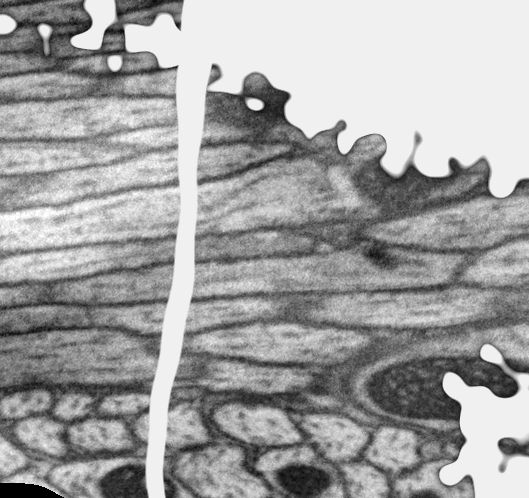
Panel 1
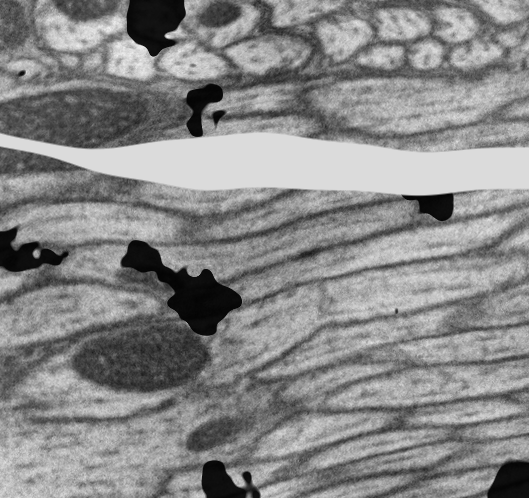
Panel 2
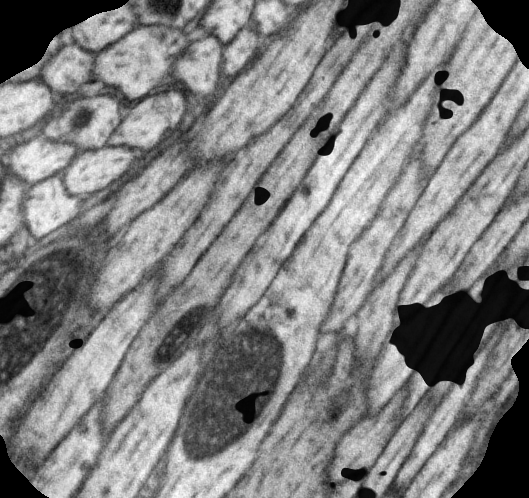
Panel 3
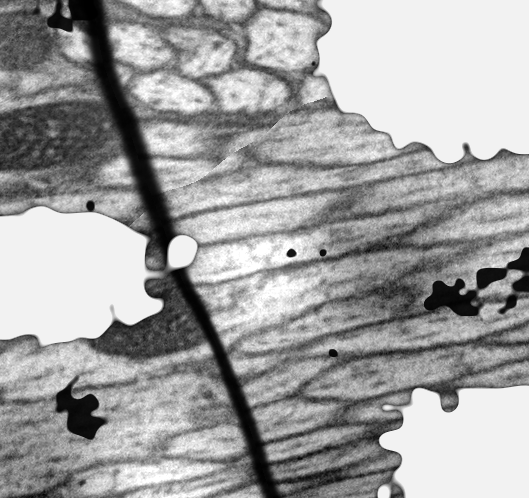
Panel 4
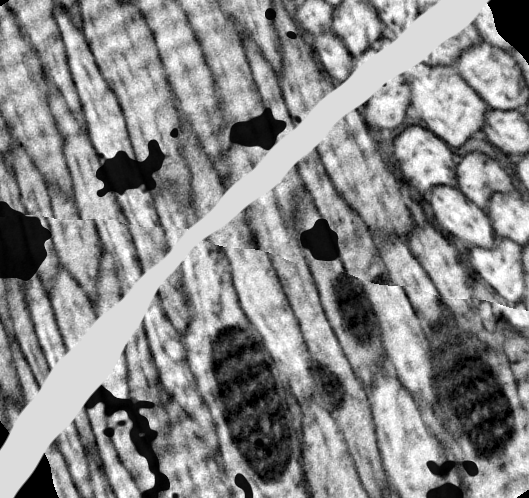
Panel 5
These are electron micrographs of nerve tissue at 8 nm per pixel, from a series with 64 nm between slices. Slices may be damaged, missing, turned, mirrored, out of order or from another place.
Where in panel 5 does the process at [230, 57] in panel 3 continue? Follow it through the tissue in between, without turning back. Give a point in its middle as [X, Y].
[329, 50]

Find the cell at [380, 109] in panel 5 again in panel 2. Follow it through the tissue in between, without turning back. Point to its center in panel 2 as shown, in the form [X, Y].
[342, 37]

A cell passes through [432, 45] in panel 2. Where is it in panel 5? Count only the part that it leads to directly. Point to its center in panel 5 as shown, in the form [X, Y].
[313, 14]

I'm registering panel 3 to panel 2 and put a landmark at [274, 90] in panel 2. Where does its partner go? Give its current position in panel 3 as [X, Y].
[177, 146]

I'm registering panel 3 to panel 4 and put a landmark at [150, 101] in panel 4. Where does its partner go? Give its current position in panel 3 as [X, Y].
[95, 186]

